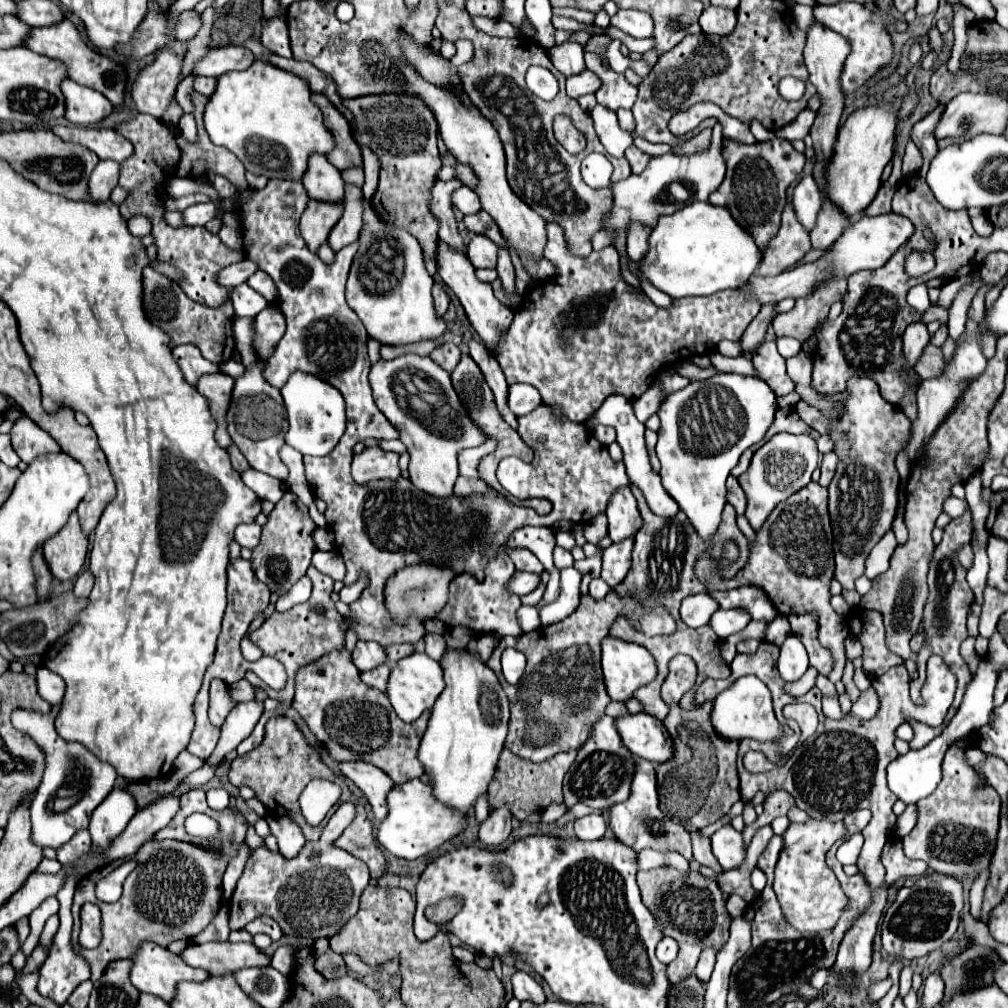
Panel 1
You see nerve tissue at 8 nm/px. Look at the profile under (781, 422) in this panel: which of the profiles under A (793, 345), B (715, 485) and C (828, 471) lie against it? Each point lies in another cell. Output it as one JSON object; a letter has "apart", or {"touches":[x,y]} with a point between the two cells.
{"A":"apart","B":{"touches":[772,423]},"C":"apart"}

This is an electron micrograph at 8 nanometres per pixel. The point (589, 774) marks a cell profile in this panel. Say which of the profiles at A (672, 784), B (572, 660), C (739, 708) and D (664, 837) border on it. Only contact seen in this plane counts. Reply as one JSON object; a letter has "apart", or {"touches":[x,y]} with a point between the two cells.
{"A":"apart","B":{"touches":[596,722]},"C":"apart","D":{"touches":[630,788]}}

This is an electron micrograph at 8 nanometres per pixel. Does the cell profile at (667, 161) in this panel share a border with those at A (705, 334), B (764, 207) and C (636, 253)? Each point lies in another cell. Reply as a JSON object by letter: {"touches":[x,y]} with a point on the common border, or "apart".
{"A":{"touches":[615,249]},"B":{"touches":[725,169]},"C":{"touches":[627,231]}}

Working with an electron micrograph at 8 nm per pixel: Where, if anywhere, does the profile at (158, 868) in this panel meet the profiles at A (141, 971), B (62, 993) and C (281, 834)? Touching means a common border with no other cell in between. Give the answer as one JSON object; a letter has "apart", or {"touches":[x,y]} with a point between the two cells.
{"A":{"touches":[148,941]},"B":{"touches":[77,951]},"C":"apart"}

